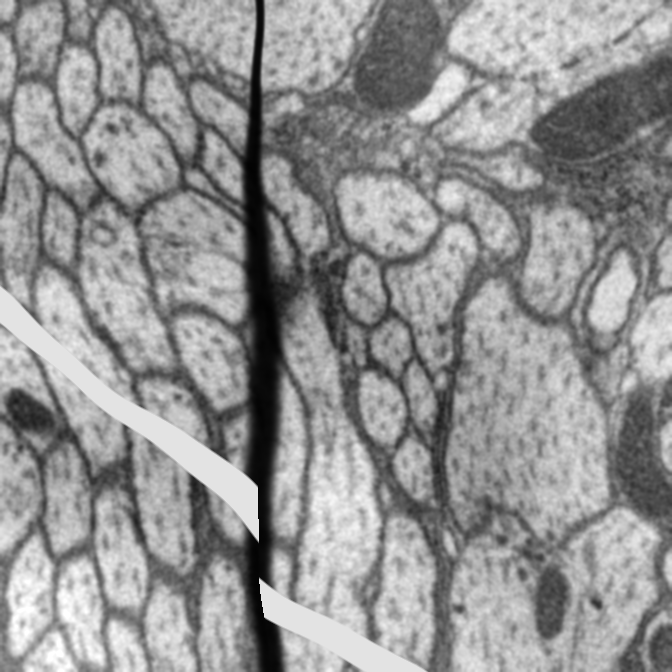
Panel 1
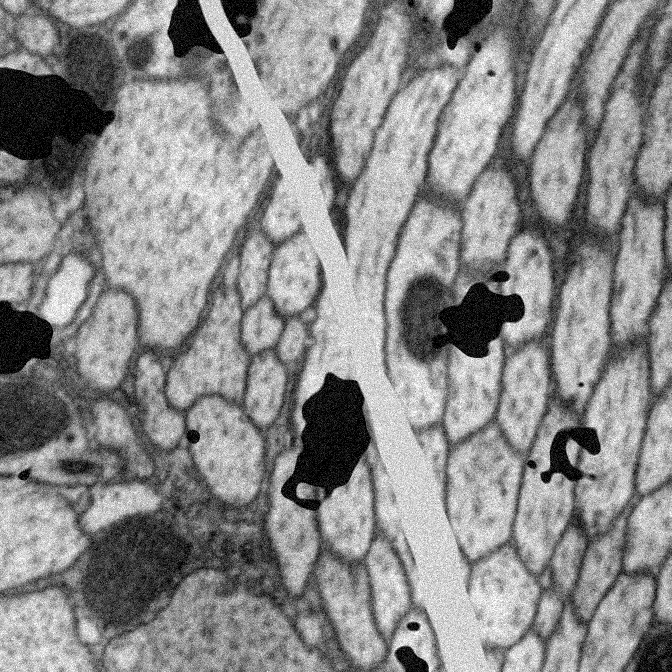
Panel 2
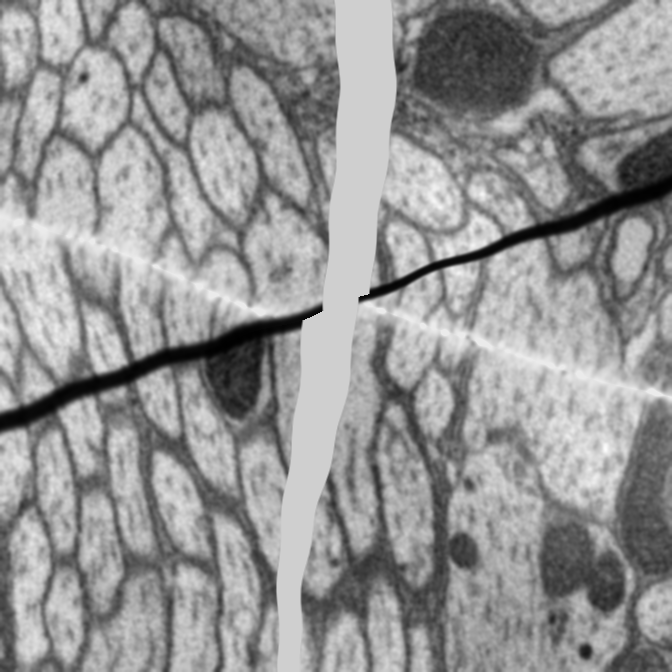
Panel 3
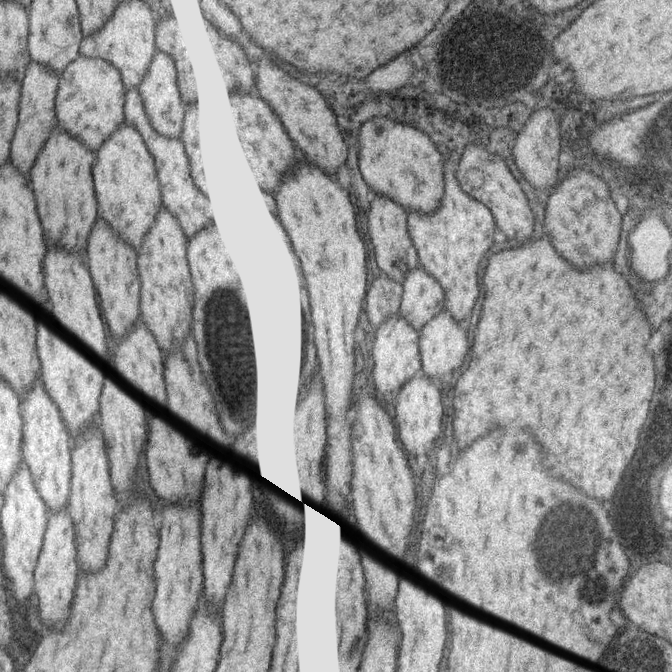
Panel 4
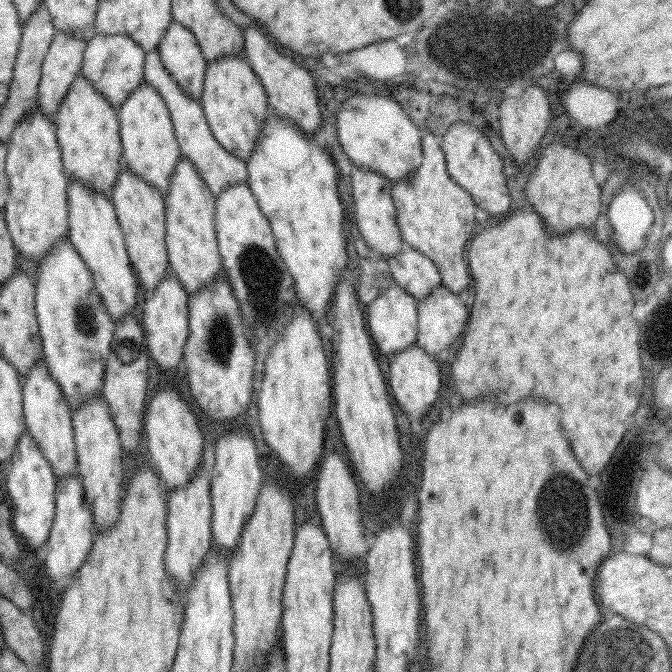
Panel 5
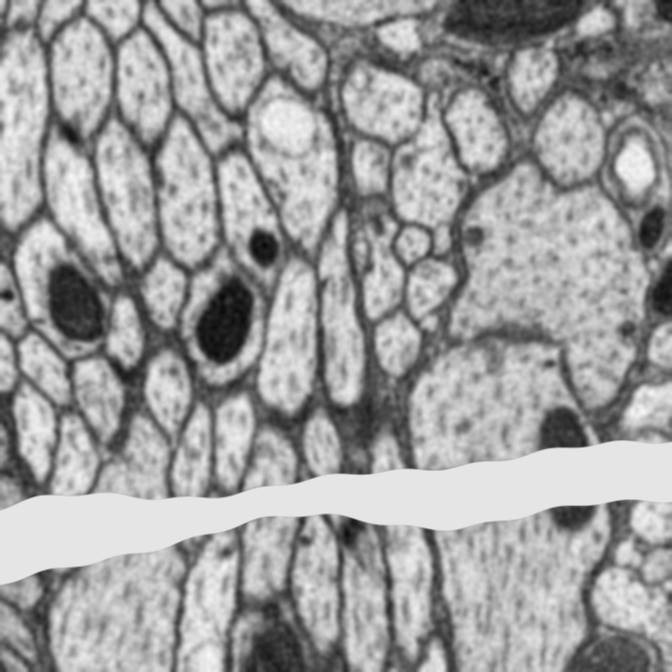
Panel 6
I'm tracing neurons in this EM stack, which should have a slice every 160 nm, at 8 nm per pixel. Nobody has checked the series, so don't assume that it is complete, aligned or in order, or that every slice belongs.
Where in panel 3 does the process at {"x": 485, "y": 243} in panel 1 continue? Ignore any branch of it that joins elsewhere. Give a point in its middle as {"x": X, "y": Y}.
{"x": 488, "y": 191}

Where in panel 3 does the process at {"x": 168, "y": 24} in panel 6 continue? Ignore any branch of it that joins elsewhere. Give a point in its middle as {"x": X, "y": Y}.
{"x": 200, "y": 226}

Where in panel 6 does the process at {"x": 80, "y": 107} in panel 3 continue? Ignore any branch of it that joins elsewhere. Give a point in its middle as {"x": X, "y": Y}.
{"x": 111, "y": 6}

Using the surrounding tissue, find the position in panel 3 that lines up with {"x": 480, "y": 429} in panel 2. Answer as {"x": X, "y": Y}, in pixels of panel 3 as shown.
{"x": 175, "y": 299}

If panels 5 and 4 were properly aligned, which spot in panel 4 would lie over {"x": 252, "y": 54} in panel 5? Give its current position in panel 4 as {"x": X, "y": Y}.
{"x": 257, "y": 64}

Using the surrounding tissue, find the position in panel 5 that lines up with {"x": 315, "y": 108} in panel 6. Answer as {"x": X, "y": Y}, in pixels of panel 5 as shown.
{"x": 309, "y": 122}

